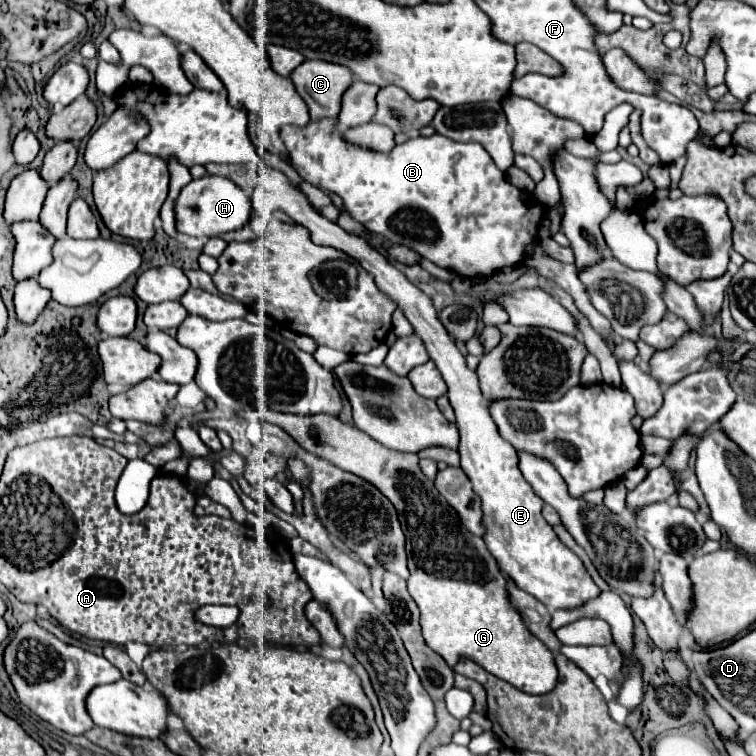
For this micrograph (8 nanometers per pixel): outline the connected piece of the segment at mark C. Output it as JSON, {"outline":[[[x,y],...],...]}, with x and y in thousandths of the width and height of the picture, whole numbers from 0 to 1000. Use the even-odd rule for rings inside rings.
{"outline":[[[403,79],[390,90],[385,106],[409,143],[414,161],[422,156],[446,156],[451,146],[451,127],[464,114],[467,98],[448,85],[427,79]]]}

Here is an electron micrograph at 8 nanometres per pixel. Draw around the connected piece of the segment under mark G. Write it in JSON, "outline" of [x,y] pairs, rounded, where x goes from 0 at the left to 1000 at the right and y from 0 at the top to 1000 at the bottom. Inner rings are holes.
{"outline":[[[610,701],[599,706],[599,712],[578,712],[578,725],[557,725],[554,733],[562,741],[544,741],[541,743],[541,767],[538,778],[544,791],[552,796],[557,807],[557,831],[560,844],[583,870],[589,870],[591,881],[602,881],[610,868],[631,876],[652,894],[681,905],[687,913],[697,918],[724,918],[737,905],[737,884],[731,873],[731,862],[710,847],[689,823],[689,815],[676,804],[668,780],[668,762],[657,751],[655,738],[647,733],[639,712],[618,706]]]}

